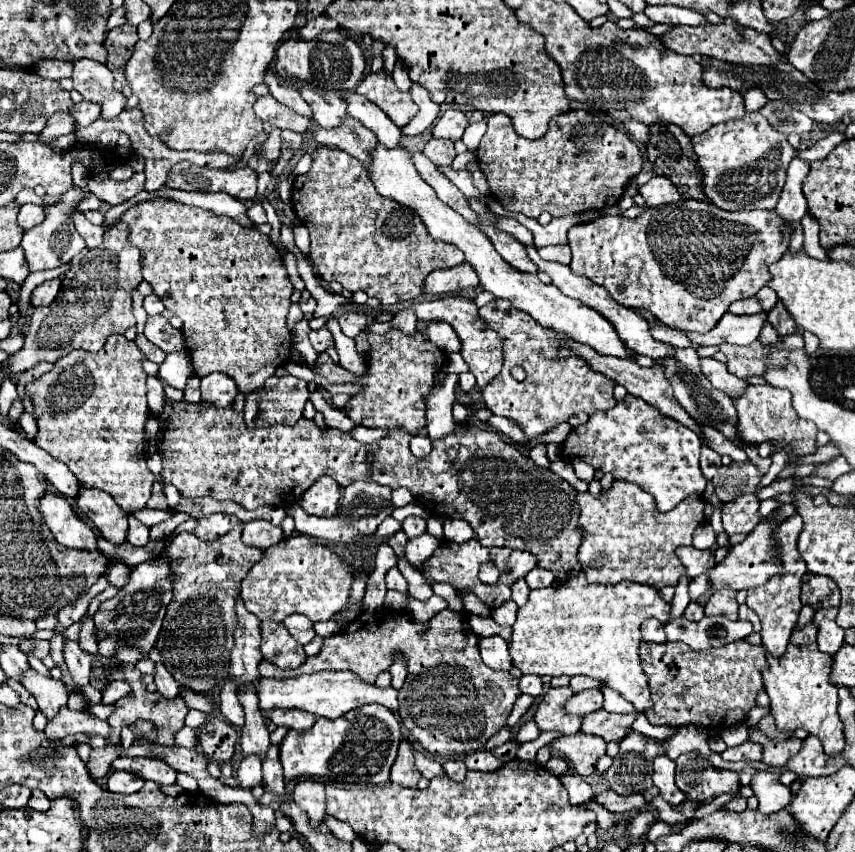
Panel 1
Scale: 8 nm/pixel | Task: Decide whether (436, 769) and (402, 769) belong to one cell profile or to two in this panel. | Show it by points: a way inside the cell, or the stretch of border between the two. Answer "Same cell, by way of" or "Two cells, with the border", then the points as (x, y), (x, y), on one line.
Two cells, with the border (415, 746), (415, 748), (413, 749), (415, 763), (417, 769), (421, 772), (422, 776)

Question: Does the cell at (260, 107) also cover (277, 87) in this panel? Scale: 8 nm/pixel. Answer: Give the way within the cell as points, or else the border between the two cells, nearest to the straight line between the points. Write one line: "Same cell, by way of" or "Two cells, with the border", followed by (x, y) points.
Two cells, with the border (270, 94), (274, 95), (283, 105), (289, 107), (290, 110), (312, 120)

